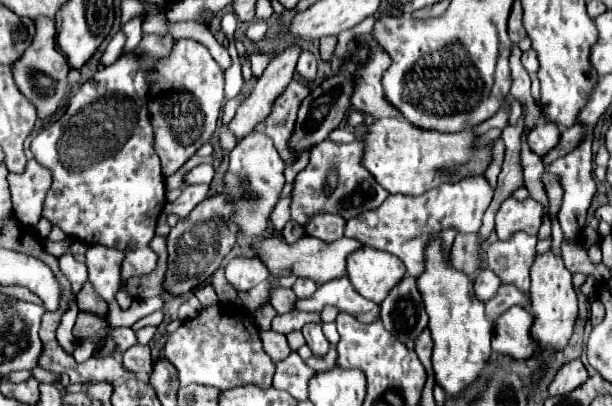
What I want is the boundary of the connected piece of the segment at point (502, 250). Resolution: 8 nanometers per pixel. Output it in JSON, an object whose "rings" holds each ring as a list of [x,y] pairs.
{"rings":[[[517,232],[511,240],[497,240],[485,248],[489,270],[501,278],[501,284],[517,286],[525,296],[529,296],[529,270],[535,260],[535,244],[537,236]]]}

